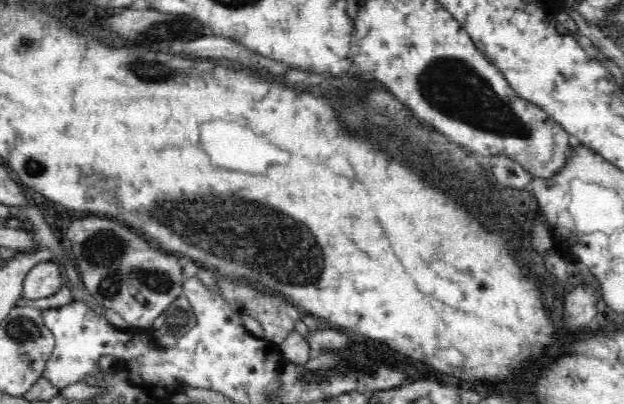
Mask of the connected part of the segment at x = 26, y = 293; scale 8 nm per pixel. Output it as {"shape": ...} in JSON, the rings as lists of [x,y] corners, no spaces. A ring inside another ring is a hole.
{"shape":[[[55,260],[38,262],[31,268],[23,282],[23,301],[38,300],[52,296],[65,285],[62,265]]]}

